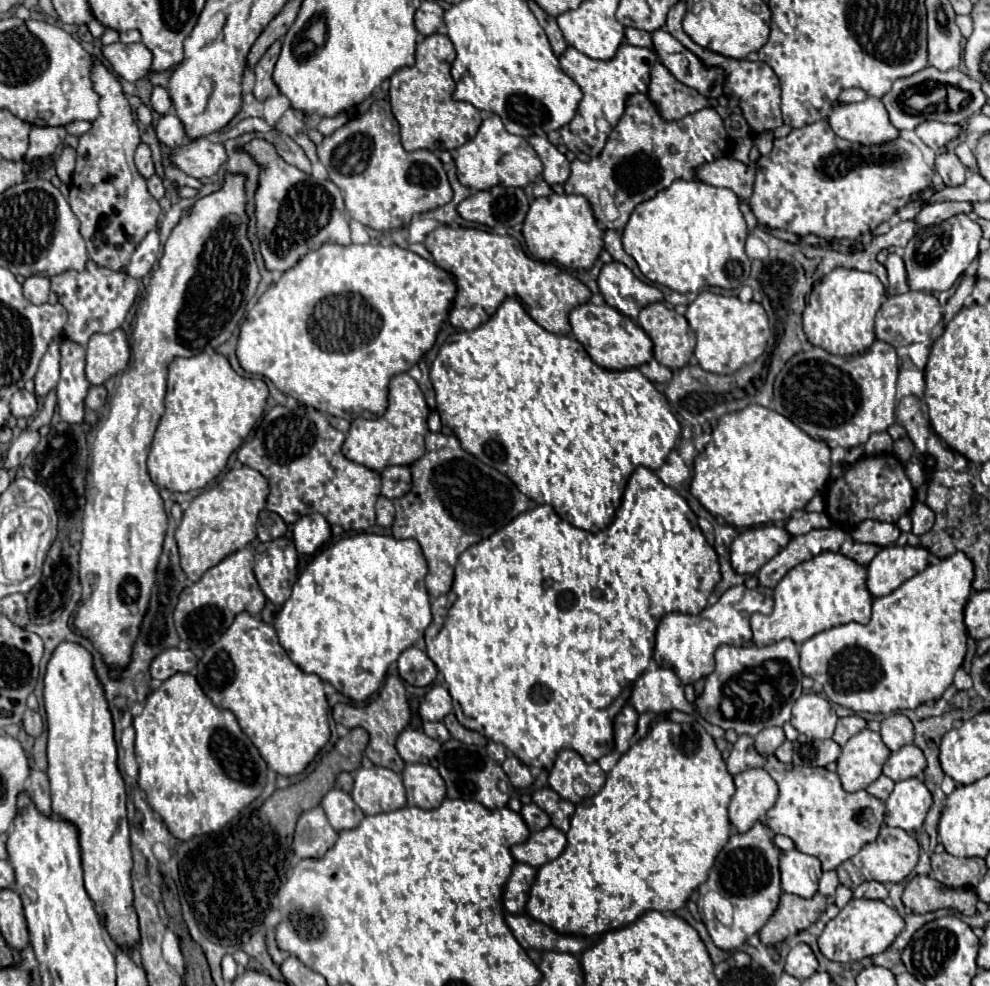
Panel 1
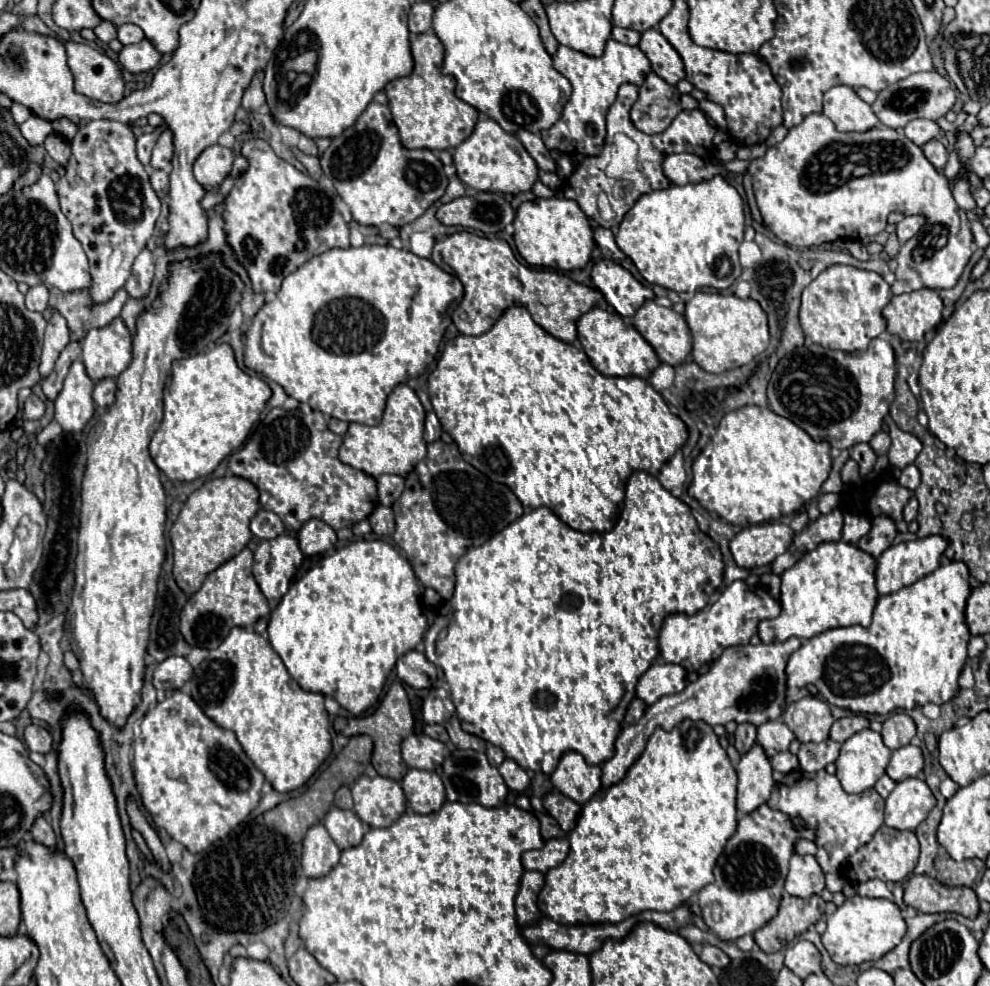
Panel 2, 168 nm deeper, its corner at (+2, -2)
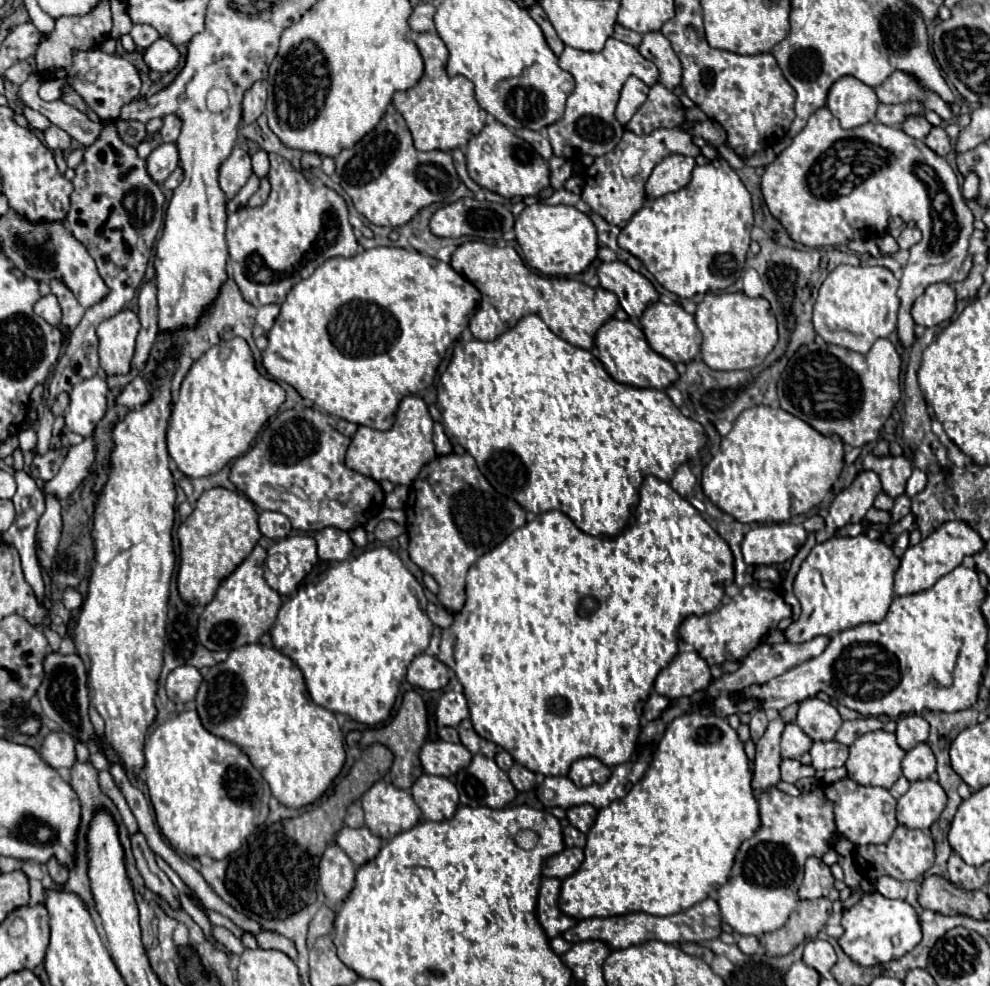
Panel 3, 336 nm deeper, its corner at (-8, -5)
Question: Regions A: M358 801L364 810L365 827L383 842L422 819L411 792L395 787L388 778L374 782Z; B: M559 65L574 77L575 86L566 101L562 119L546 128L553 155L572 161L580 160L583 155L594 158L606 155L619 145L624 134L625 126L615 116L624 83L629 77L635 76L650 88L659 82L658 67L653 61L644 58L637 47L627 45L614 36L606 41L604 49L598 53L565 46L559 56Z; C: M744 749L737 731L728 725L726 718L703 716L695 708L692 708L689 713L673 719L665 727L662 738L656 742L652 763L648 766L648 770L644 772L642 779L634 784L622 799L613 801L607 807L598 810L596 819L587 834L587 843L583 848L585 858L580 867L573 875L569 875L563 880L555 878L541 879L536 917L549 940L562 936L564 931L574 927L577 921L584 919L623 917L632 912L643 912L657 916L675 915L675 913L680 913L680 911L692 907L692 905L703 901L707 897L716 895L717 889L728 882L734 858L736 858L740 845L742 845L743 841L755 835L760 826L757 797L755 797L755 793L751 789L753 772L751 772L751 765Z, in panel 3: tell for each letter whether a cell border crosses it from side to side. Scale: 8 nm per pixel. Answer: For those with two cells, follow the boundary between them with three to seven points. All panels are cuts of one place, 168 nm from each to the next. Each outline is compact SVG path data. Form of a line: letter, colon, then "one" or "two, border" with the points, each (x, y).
A: one
B: one
C: two, border (562, 880), (557, 897), (557, 907), (563, 914), (571, 916), (576, 921)

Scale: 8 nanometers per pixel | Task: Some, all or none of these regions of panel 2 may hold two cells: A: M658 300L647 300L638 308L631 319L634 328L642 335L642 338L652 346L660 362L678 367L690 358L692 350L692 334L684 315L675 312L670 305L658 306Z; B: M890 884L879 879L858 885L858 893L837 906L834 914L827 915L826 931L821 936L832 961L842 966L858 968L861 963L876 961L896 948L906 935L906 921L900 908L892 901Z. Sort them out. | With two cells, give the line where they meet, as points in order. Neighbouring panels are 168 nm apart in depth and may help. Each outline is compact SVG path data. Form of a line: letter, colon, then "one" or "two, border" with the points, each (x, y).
A: one
B: two, border (857, 894), (874, 897), (891, 900)

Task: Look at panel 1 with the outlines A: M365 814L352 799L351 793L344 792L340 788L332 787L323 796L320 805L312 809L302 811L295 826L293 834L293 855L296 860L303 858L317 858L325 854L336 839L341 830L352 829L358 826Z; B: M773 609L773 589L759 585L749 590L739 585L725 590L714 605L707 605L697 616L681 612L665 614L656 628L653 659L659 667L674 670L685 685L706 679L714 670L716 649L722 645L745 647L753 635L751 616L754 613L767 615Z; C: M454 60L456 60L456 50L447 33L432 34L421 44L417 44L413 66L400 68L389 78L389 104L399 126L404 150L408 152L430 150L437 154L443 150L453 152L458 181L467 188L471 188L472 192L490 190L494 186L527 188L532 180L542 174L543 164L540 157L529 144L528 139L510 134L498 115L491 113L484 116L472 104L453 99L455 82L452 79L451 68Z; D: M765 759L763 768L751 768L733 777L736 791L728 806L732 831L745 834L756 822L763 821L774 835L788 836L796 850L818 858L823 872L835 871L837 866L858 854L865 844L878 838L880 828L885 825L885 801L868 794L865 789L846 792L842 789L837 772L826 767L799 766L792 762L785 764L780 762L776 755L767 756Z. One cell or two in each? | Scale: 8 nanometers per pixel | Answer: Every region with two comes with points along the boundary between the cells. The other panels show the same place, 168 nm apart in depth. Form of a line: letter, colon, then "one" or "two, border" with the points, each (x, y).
A: two, border (319, 806), (323, 809), (331, 827), (336, 832)
B: one
C: two, border (484, 116), (476, 132), (453, 152)
D: two, border (763, 768), (775, 781), (778, 790), (777, 798), (765, 813), (763, 820)

